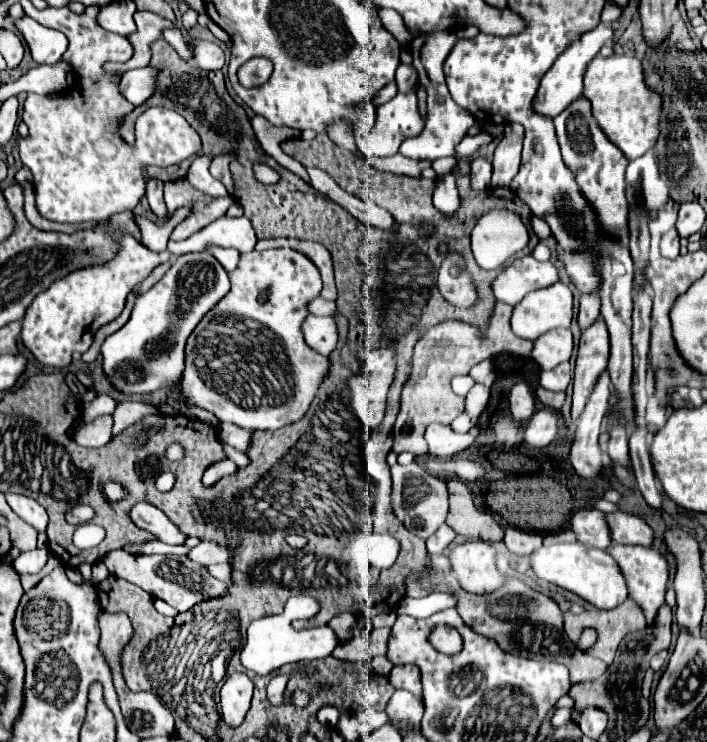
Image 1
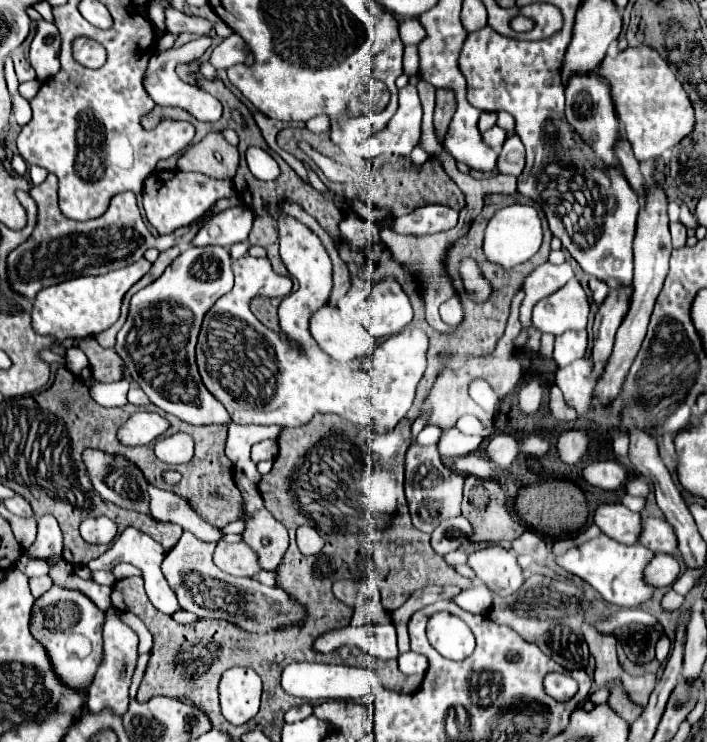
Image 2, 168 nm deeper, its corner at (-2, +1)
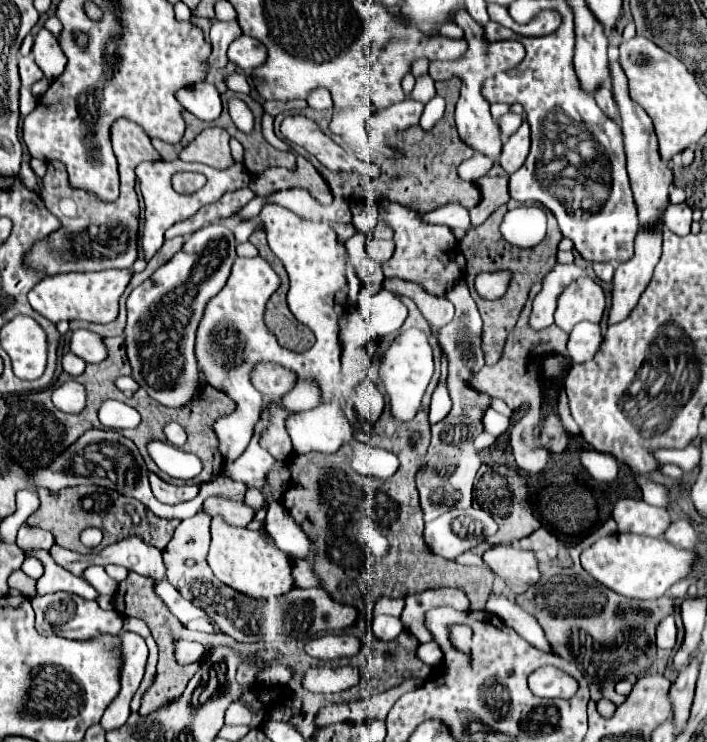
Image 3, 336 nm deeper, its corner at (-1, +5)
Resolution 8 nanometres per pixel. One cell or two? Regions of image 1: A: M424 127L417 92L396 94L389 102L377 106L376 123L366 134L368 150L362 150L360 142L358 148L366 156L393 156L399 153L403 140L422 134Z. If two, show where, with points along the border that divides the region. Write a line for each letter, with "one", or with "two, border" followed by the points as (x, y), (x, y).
A: one

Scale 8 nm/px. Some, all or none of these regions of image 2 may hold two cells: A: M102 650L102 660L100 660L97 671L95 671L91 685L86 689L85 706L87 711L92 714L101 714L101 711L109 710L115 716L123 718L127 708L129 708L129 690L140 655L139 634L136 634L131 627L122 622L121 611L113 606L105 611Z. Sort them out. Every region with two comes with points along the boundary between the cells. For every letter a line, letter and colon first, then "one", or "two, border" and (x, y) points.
A: one

